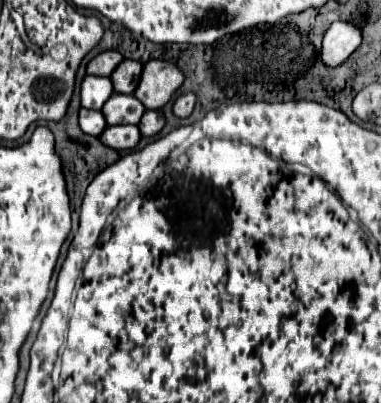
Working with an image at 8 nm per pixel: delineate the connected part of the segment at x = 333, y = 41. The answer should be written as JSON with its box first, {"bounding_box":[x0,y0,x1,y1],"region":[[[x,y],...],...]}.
{"bounding_box":[321,21,361,67],"region":[[[335,21],[323,37],[323,49],[321,49],[321,61],[325,67],[339,67],[343,65],[349,55],[361,45],[361,31],[353,23]]]}

